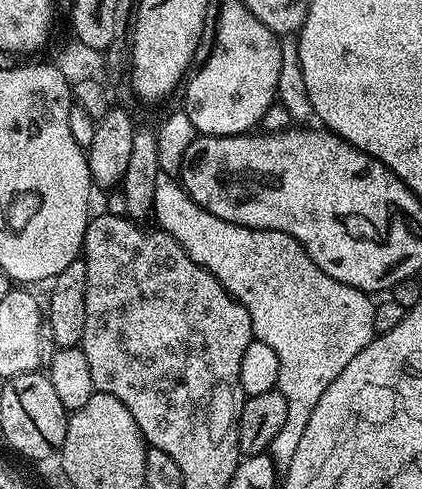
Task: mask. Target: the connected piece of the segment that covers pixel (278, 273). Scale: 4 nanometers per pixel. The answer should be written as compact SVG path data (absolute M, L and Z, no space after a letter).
M197 203L174 210L174 214L164 214L164 222L159 229L174 236L174 240L178 240L190 260L209 270L246 307L250 312L255 341L270 344L270 348L278 352L278 388L286 395L288 407L286 424L282 424L282 432L274 436L267 453L271 454L277 467L286 468L298 449L302 432L322 392L326 392L326 388L330 388L330 384L334 384L334 380L342 376L342 368L346 368L346 364L350 364L350 360L354 360L354 356L358 356L358 352L362 352L362 348L366 348L366 344L370 344L376 337L376 302L363 290L326 276L326 272L322 272L322 268L318 268L314 260L310 260L301 242L294 240L294 236L286 232L239 226L201 210Z

